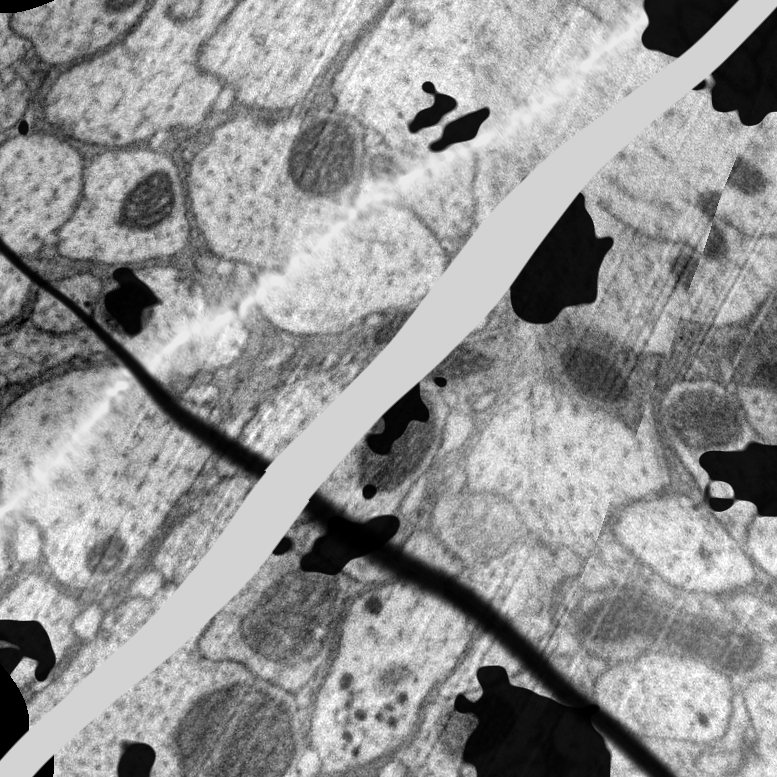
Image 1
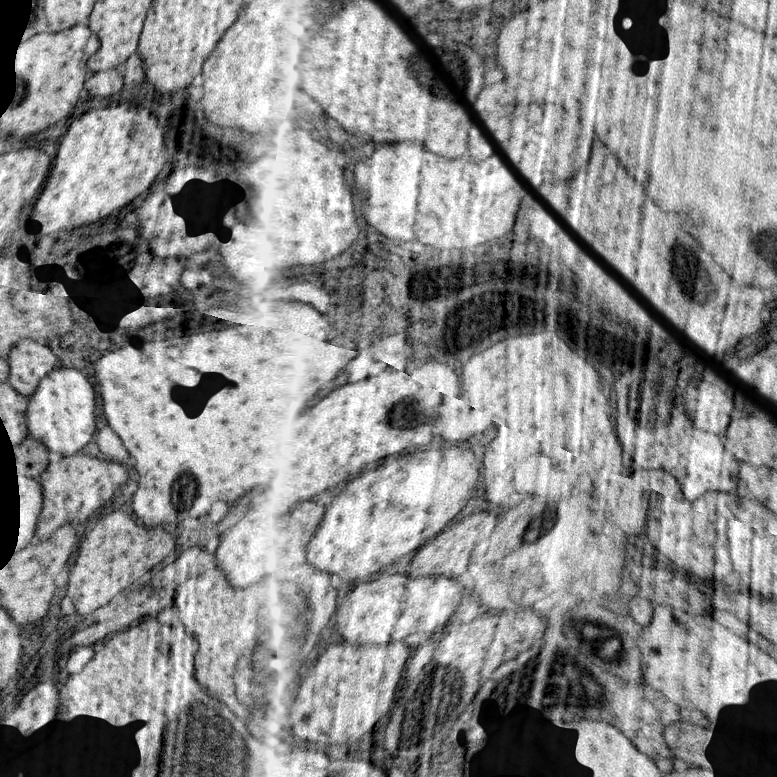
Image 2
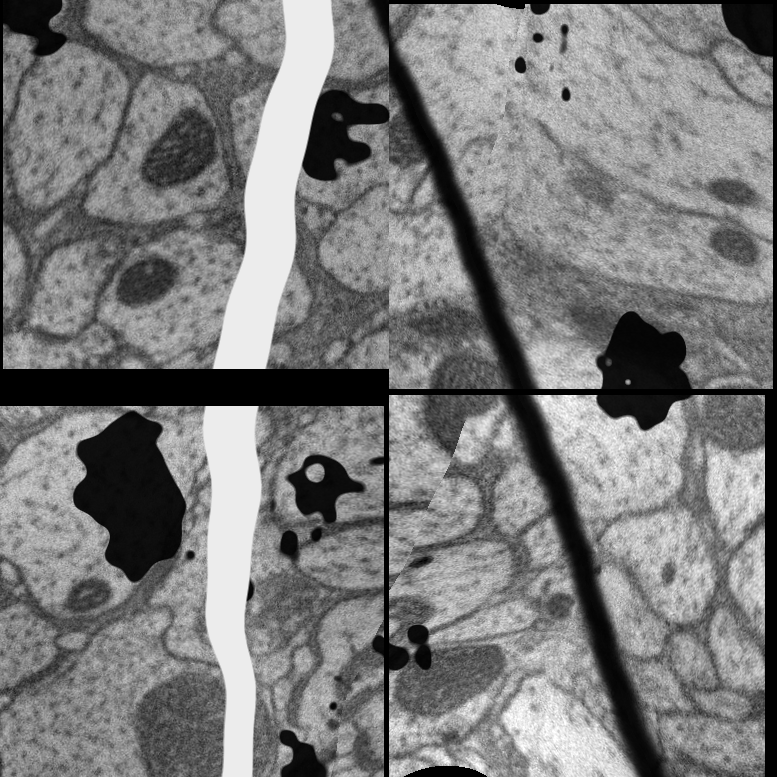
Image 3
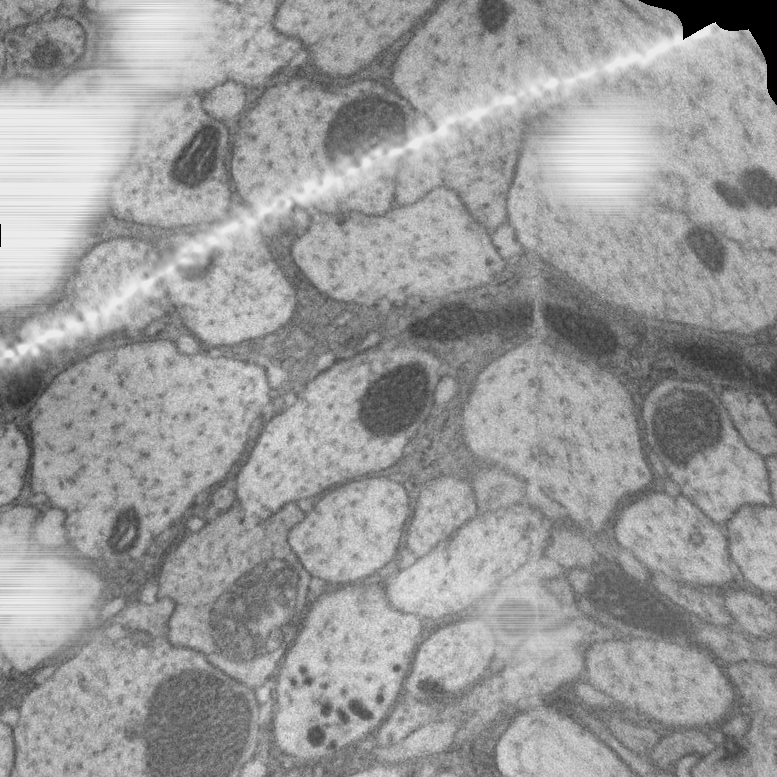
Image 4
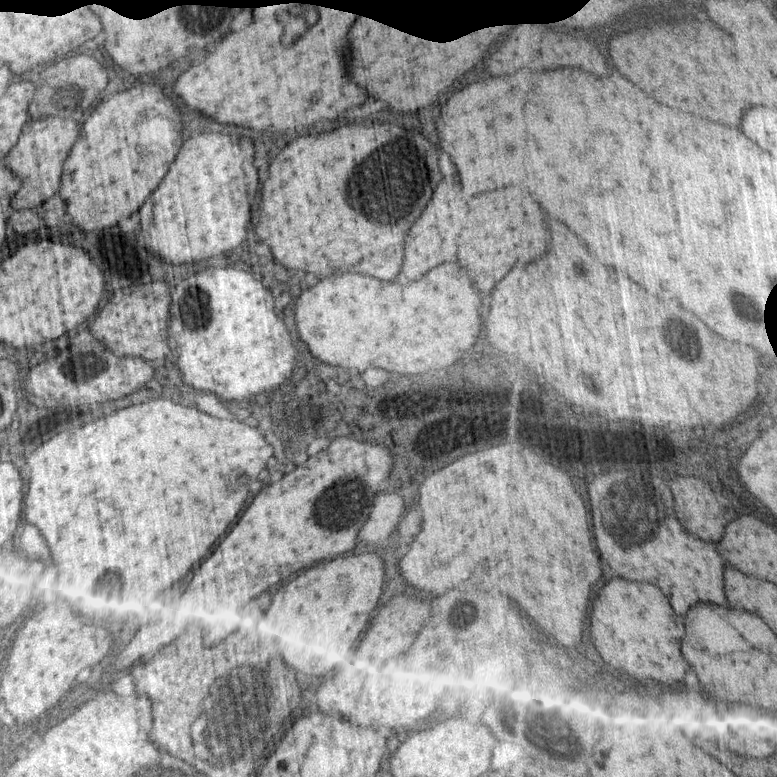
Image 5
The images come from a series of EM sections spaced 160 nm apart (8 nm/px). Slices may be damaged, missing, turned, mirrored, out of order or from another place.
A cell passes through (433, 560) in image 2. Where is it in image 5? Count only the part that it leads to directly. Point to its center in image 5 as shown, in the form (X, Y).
(396, 625)

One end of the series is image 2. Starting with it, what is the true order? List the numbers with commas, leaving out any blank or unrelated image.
2, 5, 4, 1, 3

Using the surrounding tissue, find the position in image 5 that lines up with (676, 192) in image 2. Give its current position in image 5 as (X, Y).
(657, 269)

